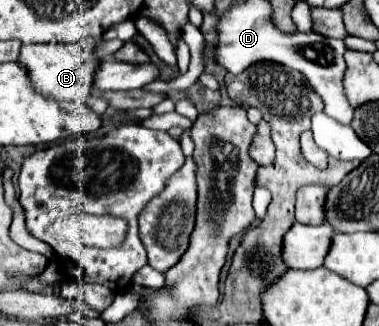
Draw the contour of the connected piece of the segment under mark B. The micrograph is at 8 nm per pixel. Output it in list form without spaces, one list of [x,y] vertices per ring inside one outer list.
[[[83,39],[83,43],[39,43],[39,45],[23,45],[19,63],[29,71],[29,77],[35,85],[35,89],[47,97],[69,101],[69,99],[87,99],[93,89],[93,77],[99,69],[99,57],[95,55],[95,47],[101,39]]]

